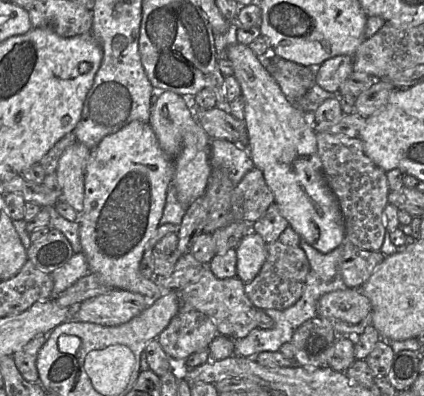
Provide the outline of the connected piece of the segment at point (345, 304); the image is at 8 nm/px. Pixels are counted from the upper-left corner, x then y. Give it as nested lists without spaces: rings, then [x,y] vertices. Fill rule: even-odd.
[[[360,289],[329,292],[320,297],[317,304],[318,317],[331,324],[337,338],[348,334],[361,334],[372,324],[372,305]]]

